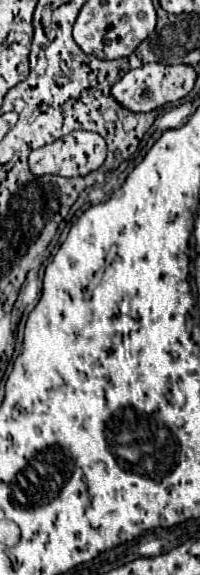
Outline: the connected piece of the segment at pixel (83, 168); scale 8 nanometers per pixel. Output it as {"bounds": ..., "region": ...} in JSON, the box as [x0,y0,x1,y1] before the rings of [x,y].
{"bounds":[29,131,107,177],"region":[[[77,131],[65,135],[63,139],[57,139],[45,147],[39,147],[35,151],[31,151],[29,155],[29,169],[33,175],[61,175],[61,177],[79,177],[79,175],[87,175],[95,169],[99,169],[103,165],[107,157],[107,145],[103,141],[103,137],[95,131]]]}

